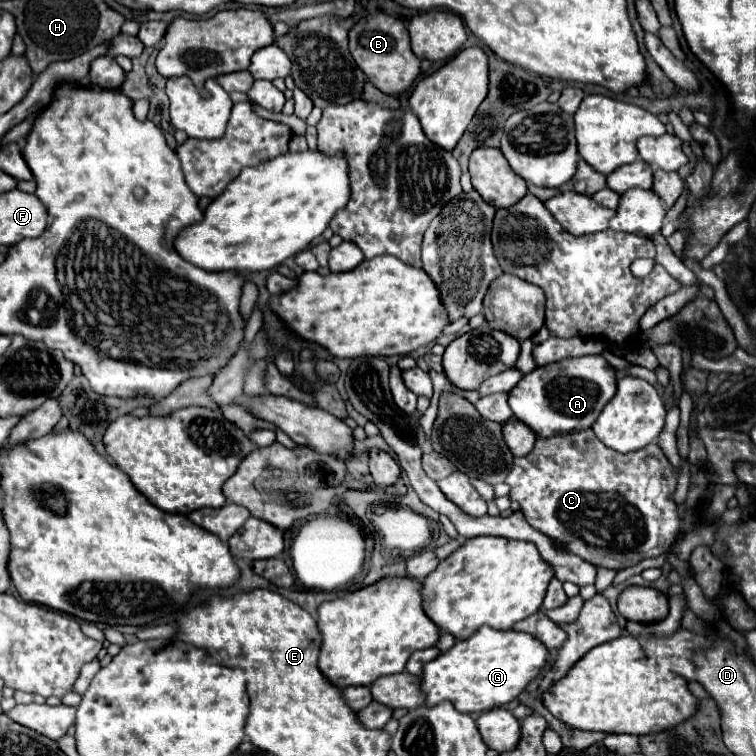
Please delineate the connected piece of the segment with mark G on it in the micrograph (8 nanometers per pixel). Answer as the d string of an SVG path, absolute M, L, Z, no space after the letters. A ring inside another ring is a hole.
M479 627L469 639L457 641L447 653L441 653L437 659L429 661L423 669L423 691L427 693L427 705L435 705L441 701L451 701L461 713L483 713L495 707L501 707L523 693L523 689L547 667L549 651L535 639L523 631L499 631L491 627Z

